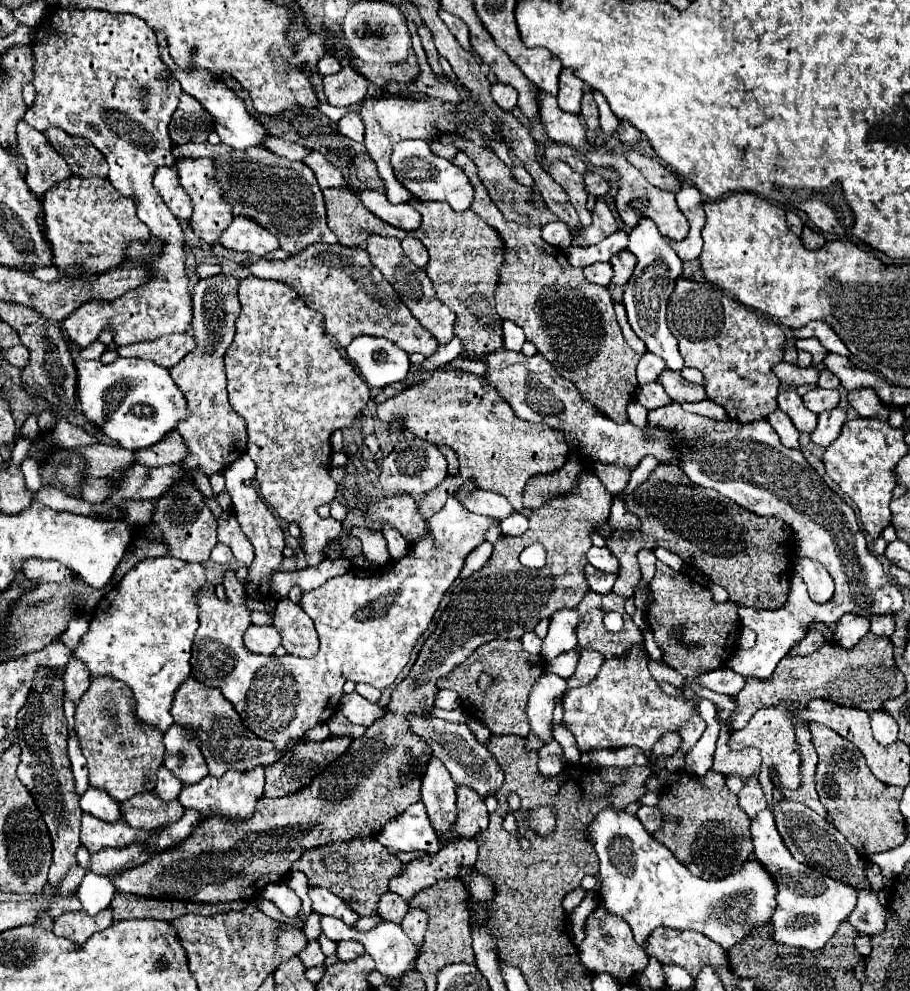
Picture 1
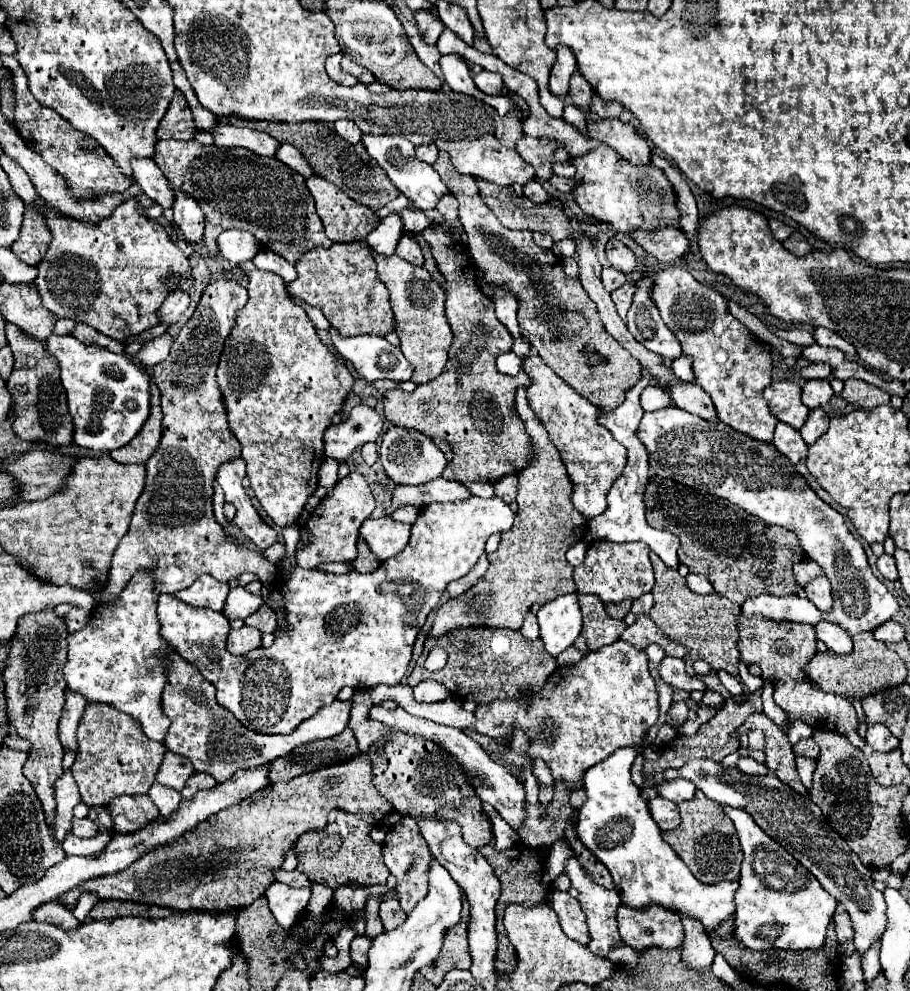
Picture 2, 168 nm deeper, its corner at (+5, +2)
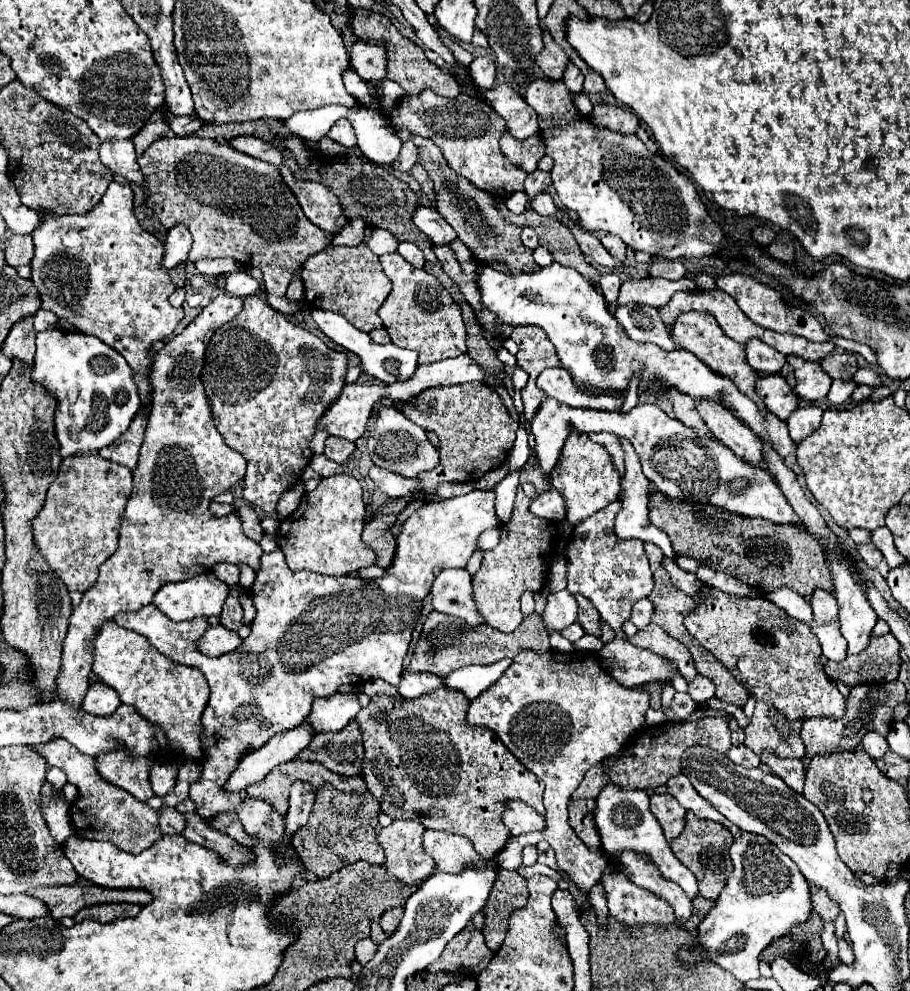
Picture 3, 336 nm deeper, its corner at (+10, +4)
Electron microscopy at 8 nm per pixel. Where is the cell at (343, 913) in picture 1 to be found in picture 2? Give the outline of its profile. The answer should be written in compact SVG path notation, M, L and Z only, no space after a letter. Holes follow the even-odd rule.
M275 871L275 879L281 883L287 883L291 887L311 887L311 881L307 875L299 873L299 871Z

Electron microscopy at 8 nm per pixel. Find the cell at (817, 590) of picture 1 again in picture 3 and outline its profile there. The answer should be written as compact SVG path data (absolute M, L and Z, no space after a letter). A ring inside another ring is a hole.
M824 589L814 591L814 595L812 595L812 611L814 611L814 621L820 623L820 625L838 619L836 599L834 599L832 593L828 593Z

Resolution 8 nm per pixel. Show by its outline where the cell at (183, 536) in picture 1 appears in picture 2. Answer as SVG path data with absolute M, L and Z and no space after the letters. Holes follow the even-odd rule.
M233 279L211 281L203 289L203 295L199 299L199 305L197 305L193 317L185 323L179 337L175 337L169 357L163 363L153 367L155 385L161 391L163 437L161 437L161 445L155 451L155 455L145 463L147 483L145 483L141 497L137 499L129 531L121 539L119 547L115 549L111 569L109 569L109 581L105 585L105 591L97 599L99 603L113 601L119 595L117 591L123 591L123 587L127 585L131 575L139 569L153 569L155 589L159 593L177 593L181 589L187 589L203 573L213 575L217 581L229 581L233 577L239 577L245 571L251 571L251 573L259 575L263 585L269 585L275 579L275 565L269 563L263 555L259 555L259 553L251 551L249 547L245 547L243 543L239 543L237 539L229 537L227 531L215 521L213 505L211 505L213 479L217 475L219 465L241 455L239 441L233 435L233 431L229 429L227 409L223 405L223 397L221 397L221 389L219 389L215 371L217 371L217 363L219 363L221 351L223 351L223 343L235 323L237 311L245 303L247 303L247 289L241 287L237 281L233 281Z

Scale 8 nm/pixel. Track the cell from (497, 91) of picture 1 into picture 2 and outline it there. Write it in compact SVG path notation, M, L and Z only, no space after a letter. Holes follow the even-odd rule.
M481 71L481 73L473 75L473 81L487 95L501 95L503 93L503 79L501 79L499 73Z

